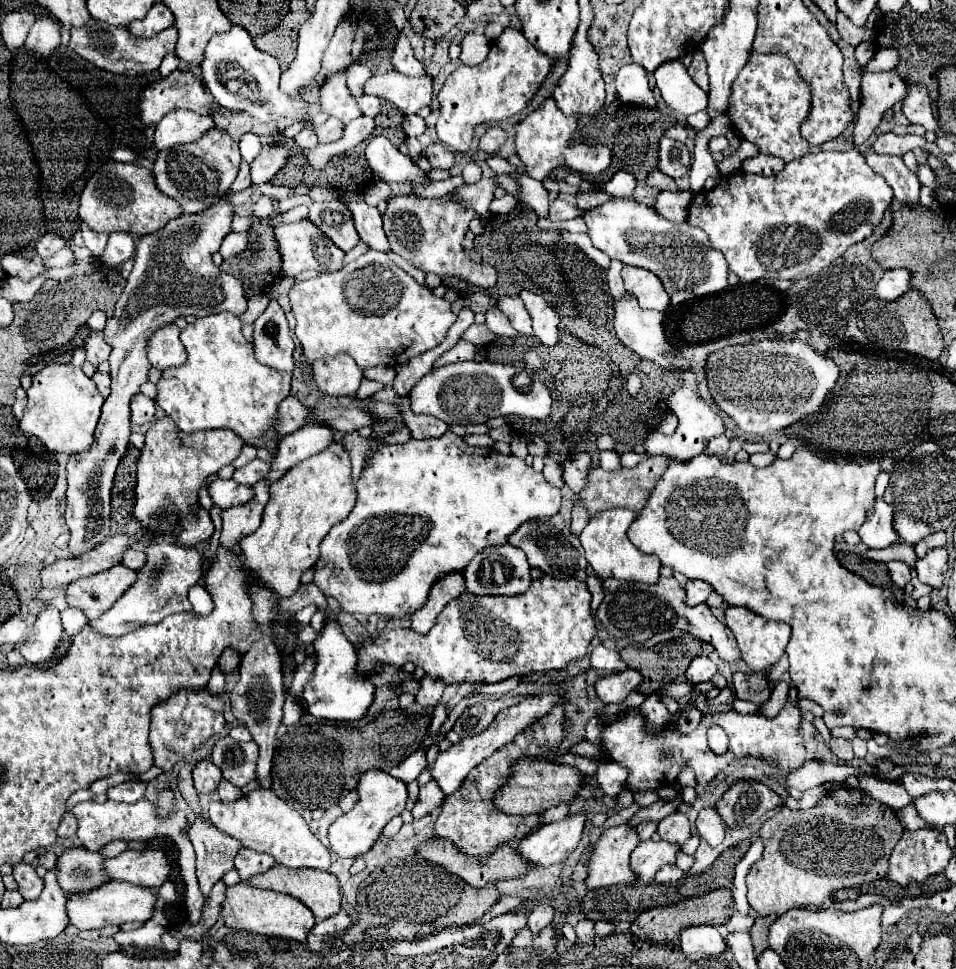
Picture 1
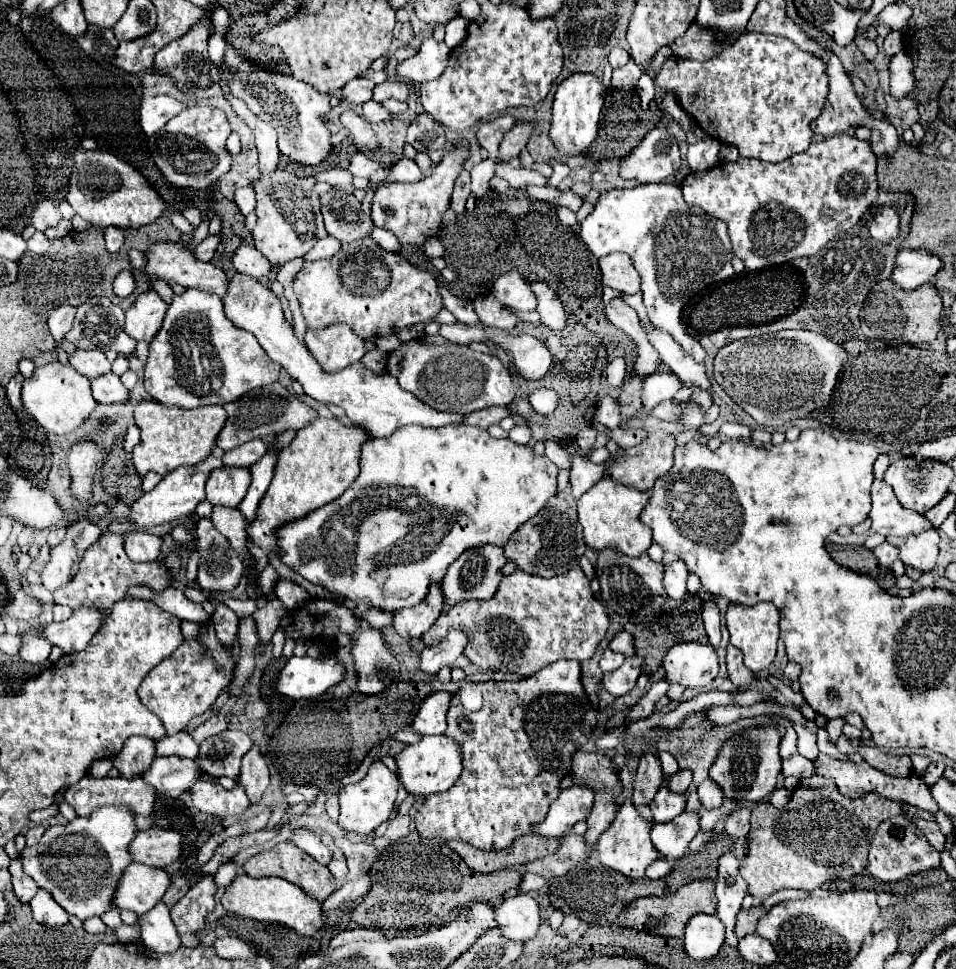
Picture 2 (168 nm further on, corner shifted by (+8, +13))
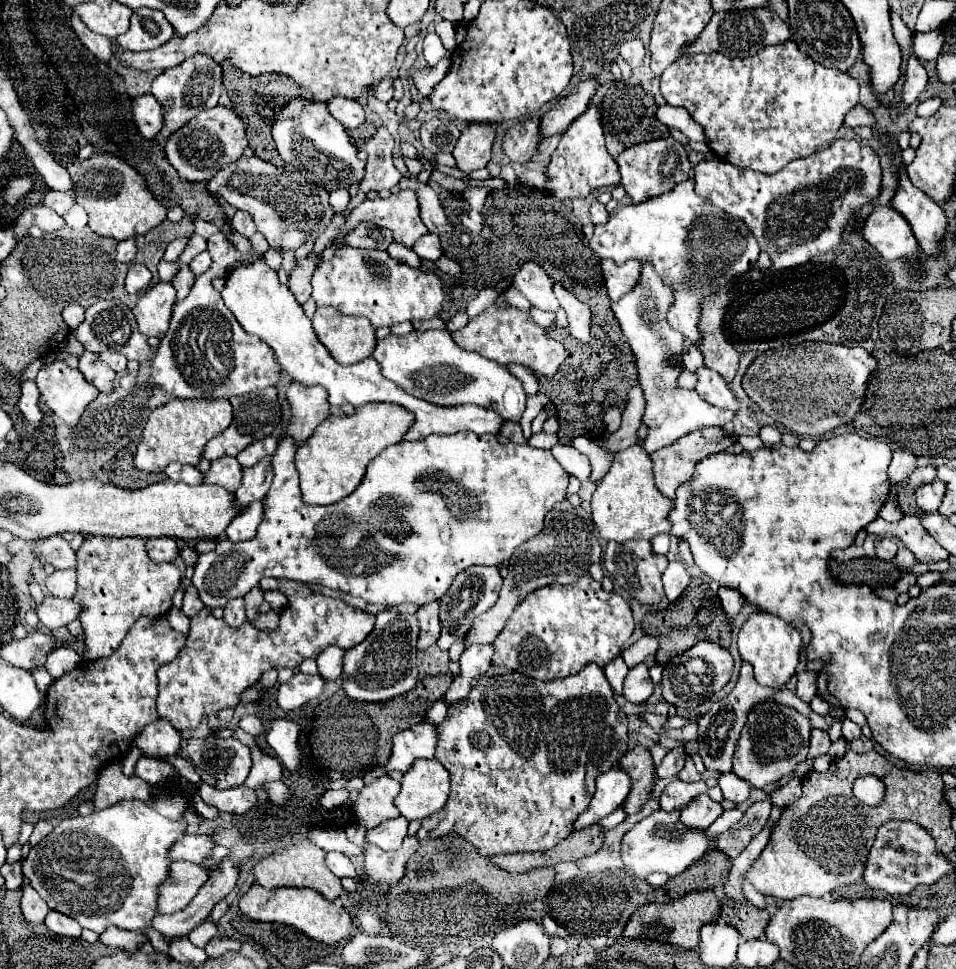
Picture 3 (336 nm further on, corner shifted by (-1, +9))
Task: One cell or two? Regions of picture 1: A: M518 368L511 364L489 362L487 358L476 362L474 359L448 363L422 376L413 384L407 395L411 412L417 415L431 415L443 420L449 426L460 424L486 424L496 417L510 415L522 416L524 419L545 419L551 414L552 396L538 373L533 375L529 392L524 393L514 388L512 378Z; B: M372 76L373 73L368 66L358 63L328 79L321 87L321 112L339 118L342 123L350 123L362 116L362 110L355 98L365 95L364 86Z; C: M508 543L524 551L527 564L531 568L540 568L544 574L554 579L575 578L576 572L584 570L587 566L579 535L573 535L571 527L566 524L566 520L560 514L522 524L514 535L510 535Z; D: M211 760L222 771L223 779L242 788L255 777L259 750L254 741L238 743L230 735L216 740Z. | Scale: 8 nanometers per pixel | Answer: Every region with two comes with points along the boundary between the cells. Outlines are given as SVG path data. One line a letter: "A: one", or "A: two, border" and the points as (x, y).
A: one
B: two, border (344, 72), (346, 86), (355, 97)
C: one
D: one

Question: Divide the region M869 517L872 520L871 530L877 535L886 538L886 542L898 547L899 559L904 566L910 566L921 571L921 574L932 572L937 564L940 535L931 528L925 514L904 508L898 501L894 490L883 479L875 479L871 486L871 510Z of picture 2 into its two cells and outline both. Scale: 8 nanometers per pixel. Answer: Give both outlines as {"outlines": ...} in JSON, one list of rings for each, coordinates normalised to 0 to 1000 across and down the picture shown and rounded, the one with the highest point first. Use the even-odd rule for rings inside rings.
{"outlines":[[[[915,494],[911,502],[911,547],[917,552],[948,554],[973,547],[968,530],[946,524],[935,506],[924,494]]],[[[977,545],[948,554],[931,553],[927,559],[939,564],[940,577],[946,584],[956,585],[963,592],[978,587],[983,552]]]]}

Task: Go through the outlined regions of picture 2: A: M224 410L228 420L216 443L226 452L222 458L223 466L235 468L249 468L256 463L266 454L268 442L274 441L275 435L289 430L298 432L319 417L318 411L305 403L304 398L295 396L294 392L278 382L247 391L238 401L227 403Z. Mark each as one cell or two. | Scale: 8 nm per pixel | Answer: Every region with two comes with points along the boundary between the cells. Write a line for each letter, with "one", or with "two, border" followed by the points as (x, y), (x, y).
A: two, border (268, 441), (259, 437), (253, 438), (226, 452)

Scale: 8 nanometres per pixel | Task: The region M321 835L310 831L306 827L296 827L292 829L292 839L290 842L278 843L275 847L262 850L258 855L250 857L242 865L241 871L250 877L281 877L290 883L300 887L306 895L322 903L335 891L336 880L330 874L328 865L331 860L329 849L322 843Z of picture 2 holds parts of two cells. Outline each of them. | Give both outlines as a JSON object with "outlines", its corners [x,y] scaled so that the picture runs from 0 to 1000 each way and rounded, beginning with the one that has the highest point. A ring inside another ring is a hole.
{"outlines":[[[[310,853],[305,856],[305,866],[303,866],[303,869],[308,870],[315,878],[322,880],[333,891],[340,894],[345,892],[346,880],[337,870],[336,862],[328,860],[328,858],[324,858],[320,853]]],[[[305,869],[291,870],[288,874],[280,877],[274,877],[270,882],[262,884],[252,895],[252,899],[258,901],[262,905],[294,905],[303,911],[314,915],[320,924],[337,932],[342,926],[350,920],[351,908],[345,902],[343,894],[337,893],[319,878],[312,876]]]]}

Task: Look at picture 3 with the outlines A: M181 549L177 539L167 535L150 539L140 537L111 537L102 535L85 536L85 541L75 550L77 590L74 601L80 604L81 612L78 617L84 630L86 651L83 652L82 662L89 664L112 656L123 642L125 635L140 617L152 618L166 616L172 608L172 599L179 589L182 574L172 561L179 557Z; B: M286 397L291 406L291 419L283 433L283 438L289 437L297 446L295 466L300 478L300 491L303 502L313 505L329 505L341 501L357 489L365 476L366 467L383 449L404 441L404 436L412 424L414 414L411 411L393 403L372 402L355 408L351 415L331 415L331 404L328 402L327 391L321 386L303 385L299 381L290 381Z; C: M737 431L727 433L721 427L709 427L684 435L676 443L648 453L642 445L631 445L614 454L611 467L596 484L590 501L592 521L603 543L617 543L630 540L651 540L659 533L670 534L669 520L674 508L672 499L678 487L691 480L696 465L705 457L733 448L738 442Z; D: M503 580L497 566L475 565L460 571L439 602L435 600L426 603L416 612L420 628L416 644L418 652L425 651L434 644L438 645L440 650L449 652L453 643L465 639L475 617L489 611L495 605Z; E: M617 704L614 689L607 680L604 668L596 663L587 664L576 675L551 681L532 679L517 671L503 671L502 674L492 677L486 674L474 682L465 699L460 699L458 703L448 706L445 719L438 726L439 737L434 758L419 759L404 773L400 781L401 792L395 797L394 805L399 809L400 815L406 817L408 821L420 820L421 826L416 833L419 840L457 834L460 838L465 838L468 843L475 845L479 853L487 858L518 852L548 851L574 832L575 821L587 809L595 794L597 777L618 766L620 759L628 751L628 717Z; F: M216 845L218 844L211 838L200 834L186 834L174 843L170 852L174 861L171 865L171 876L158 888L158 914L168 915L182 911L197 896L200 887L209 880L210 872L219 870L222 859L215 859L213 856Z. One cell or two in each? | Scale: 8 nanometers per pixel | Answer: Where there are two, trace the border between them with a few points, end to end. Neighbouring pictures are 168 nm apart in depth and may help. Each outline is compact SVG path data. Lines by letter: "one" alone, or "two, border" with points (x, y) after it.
A: two, border (146, 540), (144, 547), (149, 557), (157, 562), (171, 562)
B: two, border (330, 414), (314, 431), (297, 448)
C: two, border (650, 454), (653, 465), (654, 484), (671, 500)
D: two, border (439, 602), (438, 620), (440, 630), (436, 643)
E: two, border (434, 757), (446, 769), (449, 775), (449, 793), (441, 808), (420, 820)
F: two, border (174, 861), (187, 860), (195, 862), (202, 865), (209, 872)

